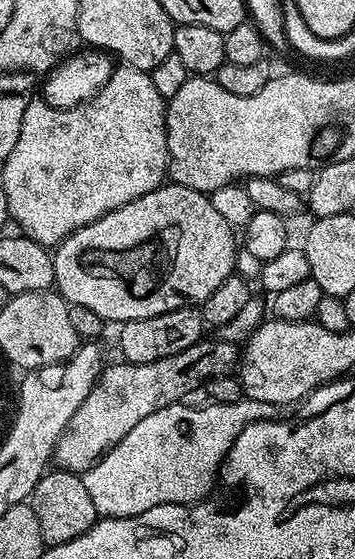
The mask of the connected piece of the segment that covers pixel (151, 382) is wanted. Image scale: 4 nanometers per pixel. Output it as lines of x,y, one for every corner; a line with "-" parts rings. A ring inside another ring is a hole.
202,339
190,349
183,349
181,353
174,356
163,357
153,362
126,363
116,361
117,363
104,366
101,375
93,383
91,392
84,398
83,405
75,409
67,429
59,437
57,450
55,452
55,463
60,470
76,471
84,473
86,469
93,466
100,458
123,439
144,417
149,417
151,413
158,412
169,404
182,402
189,393
197,390
206,380
213,376
226,375
232,372
240,360
240,348
238,344
223,342
221,340
208,341

